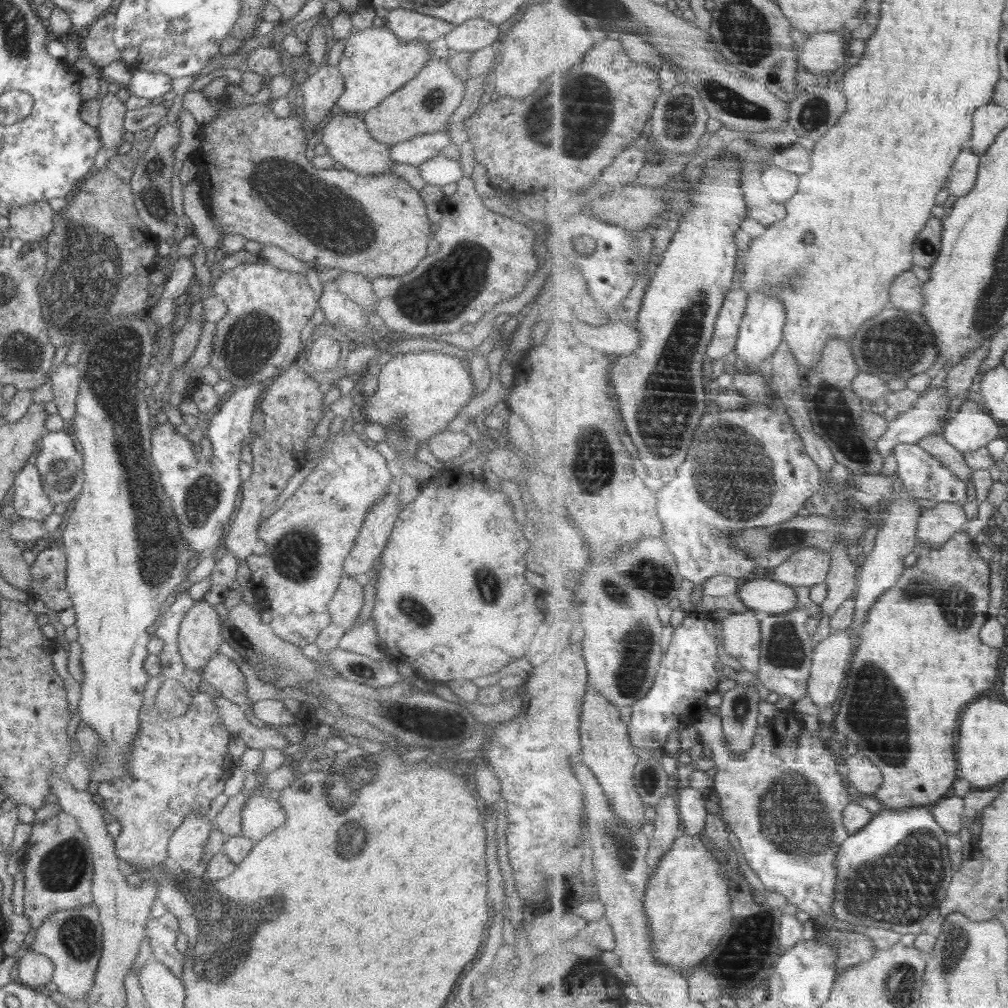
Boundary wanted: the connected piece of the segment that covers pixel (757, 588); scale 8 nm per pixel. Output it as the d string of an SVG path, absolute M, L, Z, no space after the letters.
M763 575L743 581L738 595L750 610L763 615L787 613L801 606L794 585L782 584Z

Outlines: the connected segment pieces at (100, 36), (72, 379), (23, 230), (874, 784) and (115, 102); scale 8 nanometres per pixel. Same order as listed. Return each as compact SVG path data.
M112 13L99 19L79 38L82 53L87 55L97 68L121 60L120 51L113 41L115 16L116 13Z
M61 363L50 373L53 401L57 406L57 413L63 418L66 426L73 423L76 412L75 400L81 381L80 370L76 366Z
M42 201L33 205L15 206L8 210L8 216L3 222L15 230L18 239L32 244L40 242L52 232L54 216L48 201Z
M858 752L850 755L845 766L849 767L848 777L853 785L867 796L876 796L881 786L885 784L885 774L881 767L865 754Z
M108 93L104 98L99 98L99 124L97 129L100 133L102 146L107 154L115 154L121 142L124 142L126 130L124 128L127 104L120 102L118 98Z

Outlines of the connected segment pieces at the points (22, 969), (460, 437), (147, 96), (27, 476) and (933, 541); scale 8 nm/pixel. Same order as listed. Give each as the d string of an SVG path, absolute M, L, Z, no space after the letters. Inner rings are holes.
M33 950L28 951L19 962L16 963L21 984L36 989L38 986L52 982L54 975L54 963L42 954Z
M443 431L430 438L428 450L440 461L453 461L472 445L477 445L464 431Z
M133 71L130 83L126 87L135 97L143 102L155 103L172 90L172 77L164 73Z
M35 465L24 466L15 476L13 485L12 507L15 510L15 517L29 518L42 523L49 514L54 513L56 505L46 495Z
M938 503L934 508L926 509L919 522L920 540L936 550L964 531L969 521L962 504Z

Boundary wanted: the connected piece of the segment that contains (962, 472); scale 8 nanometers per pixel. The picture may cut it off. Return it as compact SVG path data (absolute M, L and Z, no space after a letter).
M944 434L928 436L918 443L920 447L926 451L930 451L930 454L934 457L942 460L942 463L946 466L953 468L958 472L958 478L961 478L964 482L968 482L974 478L974 469L968 466L964 453L954 445L952 445Z

